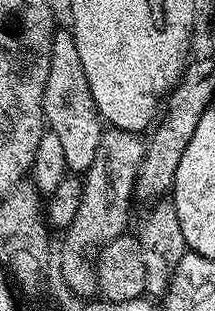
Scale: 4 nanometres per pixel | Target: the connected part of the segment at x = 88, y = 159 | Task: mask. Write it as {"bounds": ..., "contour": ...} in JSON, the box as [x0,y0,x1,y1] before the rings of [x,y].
{"bounds":[43,26,105,174],"contour":[[[67,26],[56,27],[53,34],[53,54],[49,54],[49,78],[43,95],[43,118],[49,131],[57,134],[61,141],[68,169],[75,174],[86,173],[87,168],[93,166],[93,158],[97,158],[97,146],[101,146],[105,124],[93,102],[93,90],[89,90],[89,78],[85,78],[74,31]]]}

